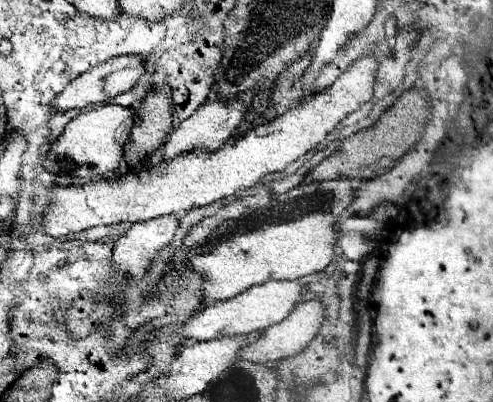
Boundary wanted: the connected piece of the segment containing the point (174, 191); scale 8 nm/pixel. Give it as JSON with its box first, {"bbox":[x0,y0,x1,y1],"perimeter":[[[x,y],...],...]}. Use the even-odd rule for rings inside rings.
{"bbox":[43,57,377,237],"perimeter":[[[361,57],[353,61],[327,91],[319,91],[311,97],[311,101],[305,101],[279,117],[273,117],[267,127],[251,131],[251,135],[247,135],[247,139],[239,139],[239,143],[235,143],[235,139],[231,137],[227,141],[227,147],[223,147],[219,155],[187,155],[187,159],[175,159],[175,163],[151,163],[151,167],[147,167],[143,175],[131,175],[131,171],[127,171],[123,173],[123,177],[115,179],[55,187],[55,201],[43,219],[45,233],[63,237],[95,225],[155,219],[161,215],[209,205],[219,199],[231,197],[237,191],[249,189],[263,181],[263,177],[283,171],[287,165],[315,149],[339,125],[339,121],[357,111],[363,103],[371,101],[375,71],[377,61],[373,57]]]}

